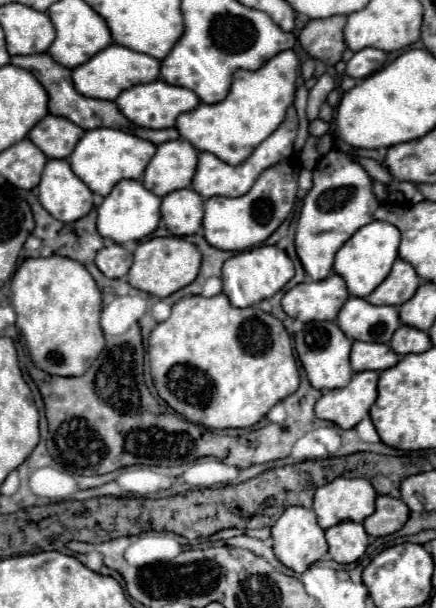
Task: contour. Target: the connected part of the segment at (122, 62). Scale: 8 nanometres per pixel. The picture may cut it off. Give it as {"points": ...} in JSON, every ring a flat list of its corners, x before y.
{"points":[[111,44,111,46,103,48,99,54,95,54,91,60,87,60,85,64,73,68,71,76,73,76,75,90,79,90,79,94,83,94,87,98,115,100,125,88,131,88,139,82,153,82,155,78,159,78,159,64,161,62,157,58,133,52,119,44]]}

